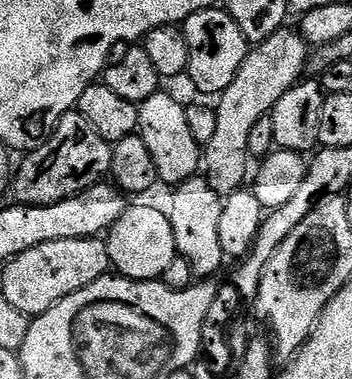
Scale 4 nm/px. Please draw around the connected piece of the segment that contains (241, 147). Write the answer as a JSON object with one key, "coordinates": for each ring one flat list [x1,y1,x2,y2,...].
{"coordinates":[[282,27,267,40,256,42,250,48,243,67,239,67,239,75,235,75,231,87,227,87,227,91,223,91,216,98,215,135,211,138,211,143,207,143,203,147,203,165,206,170,209,168,207,180,211,183,211,187,223,199,242,188,250,176,251,165,249,169,249,164,251,164,251,158,247,147,247,138,251,135,251,127,255,127,255,123,259,123,259,119,268,117,270,111,275,107,275,103,279,99,283,99,283,95,287,95,289,88,306,76,305,65,307,69,311,61,311,47,296,28,289,28]]}

